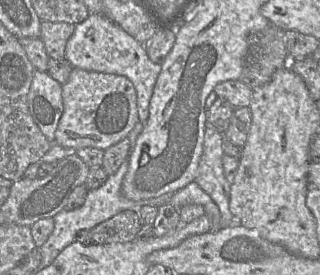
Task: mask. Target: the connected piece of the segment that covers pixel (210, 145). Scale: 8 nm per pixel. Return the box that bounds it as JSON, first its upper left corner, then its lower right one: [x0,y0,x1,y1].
[195,127,235,227]

